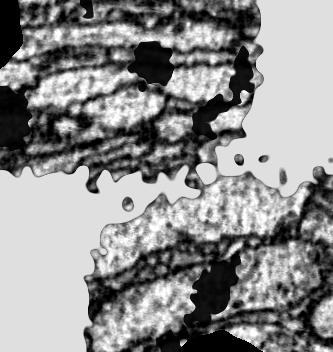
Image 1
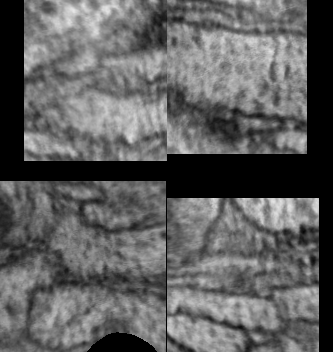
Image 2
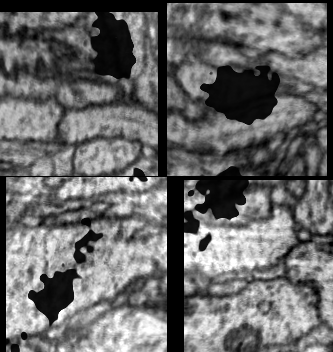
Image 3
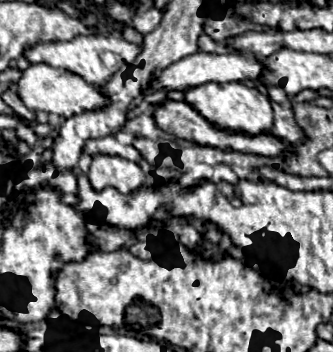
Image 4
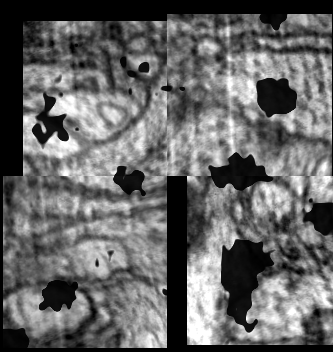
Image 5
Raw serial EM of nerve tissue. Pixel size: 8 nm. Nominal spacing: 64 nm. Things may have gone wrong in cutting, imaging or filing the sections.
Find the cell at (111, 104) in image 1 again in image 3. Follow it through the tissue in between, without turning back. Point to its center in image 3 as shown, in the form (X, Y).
(104, 158)

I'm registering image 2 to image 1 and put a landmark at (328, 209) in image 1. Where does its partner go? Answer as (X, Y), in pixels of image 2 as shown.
(23, 262)

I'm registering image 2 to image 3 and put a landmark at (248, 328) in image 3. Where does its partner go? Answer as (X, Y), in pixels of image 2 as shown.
(105, 320)

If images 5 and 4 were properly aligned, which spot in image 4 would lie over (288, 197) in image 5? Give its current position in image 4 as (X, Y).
(133, 172)

